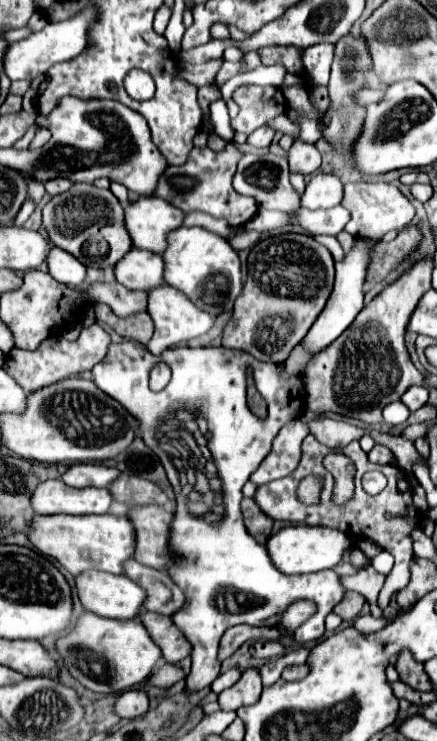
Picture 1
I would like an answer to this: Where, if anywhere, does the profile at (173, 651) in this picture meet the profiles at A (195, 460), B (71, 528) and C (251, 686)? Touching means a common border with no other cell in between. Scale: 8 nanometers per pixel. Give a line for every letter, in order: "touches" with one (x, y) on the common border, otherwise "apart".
A: touches (183, 634)
B: apart
C: apart

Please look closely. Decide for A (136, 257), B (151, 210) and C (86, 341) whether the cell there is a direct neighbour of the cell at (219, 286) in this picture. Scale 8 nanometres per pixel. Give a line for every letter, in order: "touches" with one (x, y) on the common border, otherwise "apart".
A: touches (164, 269)
B: touches (167, 237)
C: apart

